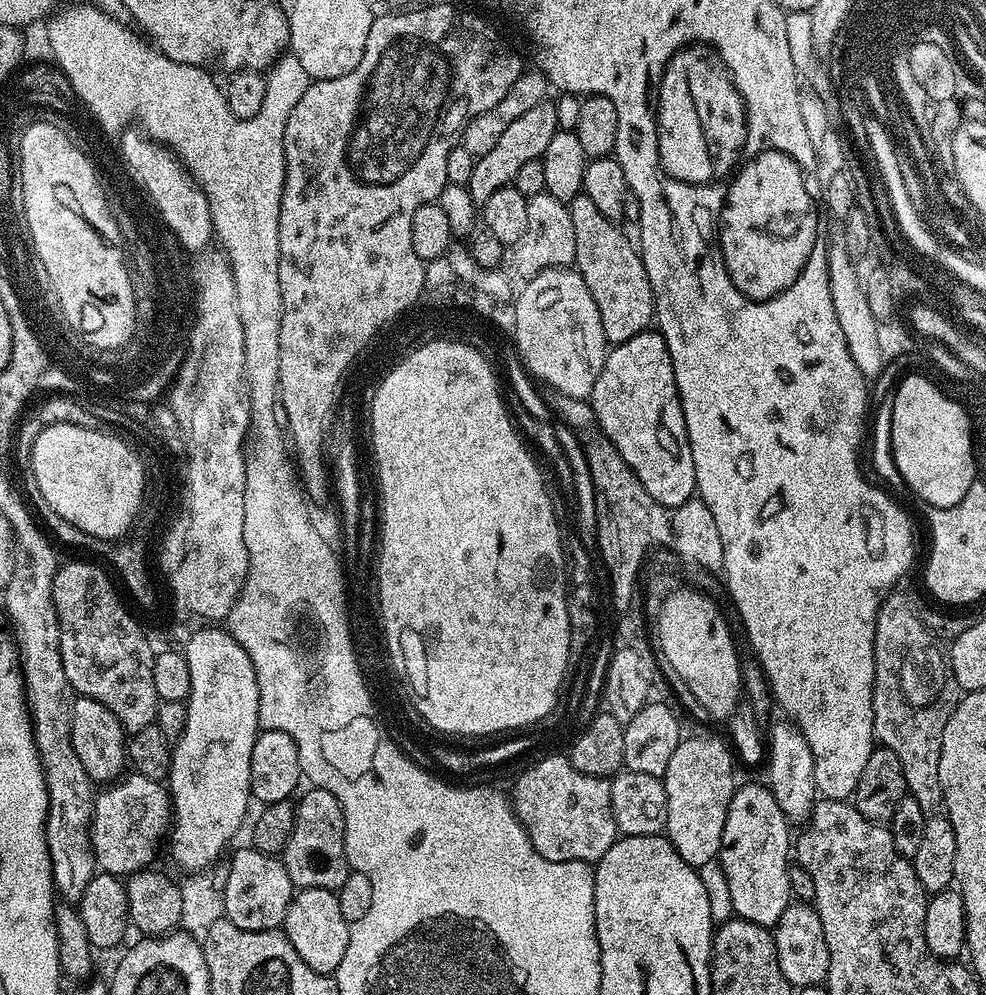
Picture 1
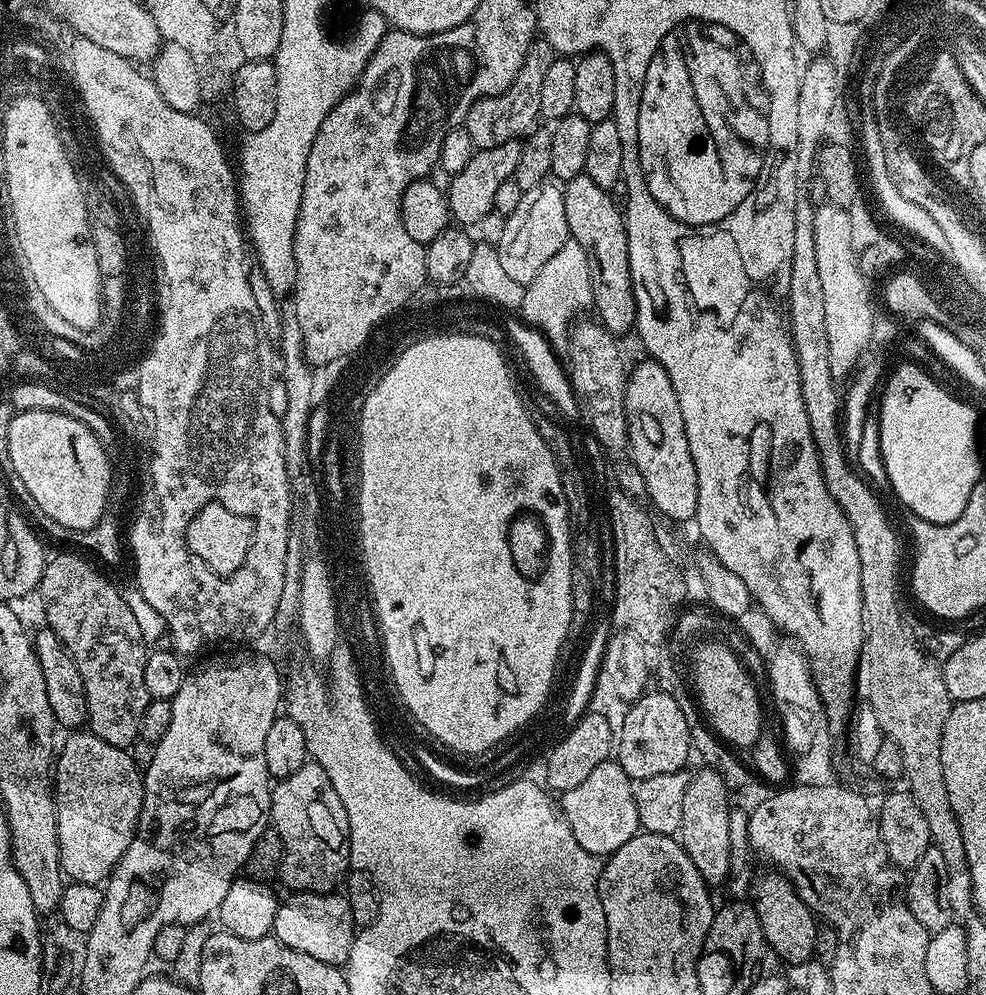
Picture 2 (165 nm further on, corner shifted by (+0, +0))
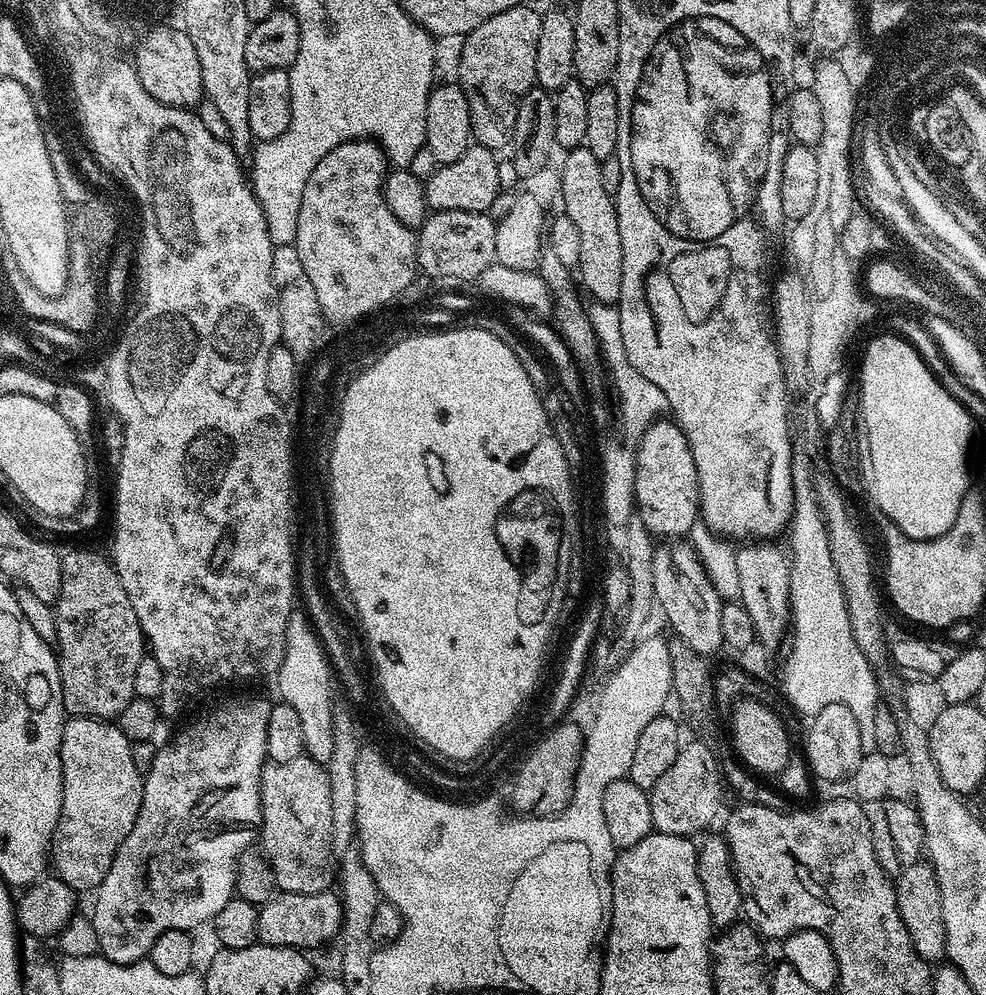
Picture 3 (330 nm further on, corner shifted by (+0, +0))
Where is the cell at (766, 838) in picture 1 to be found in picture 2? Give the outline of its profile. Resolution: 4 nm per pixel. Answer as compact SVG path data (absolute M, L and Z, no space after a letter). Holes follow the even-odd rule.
M776 870L768 871L772 872L766 873L765 876L757 875L750 888L750 903L756 911L762 934L766 934L766 942L770 942L770 946L780 955L780 959L784 961L785 965L809 963L816 950L817 917L812 909L806 906L806 902L802 902L802 898L796 893L796 888L785 876Z

